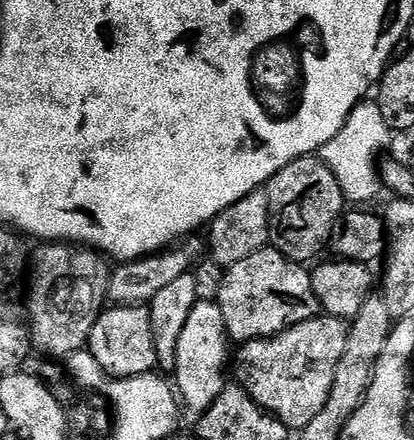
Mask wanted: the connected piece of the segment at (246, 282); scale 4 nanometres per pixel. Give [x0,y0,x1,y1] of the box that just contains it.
[218,245,321,345]

